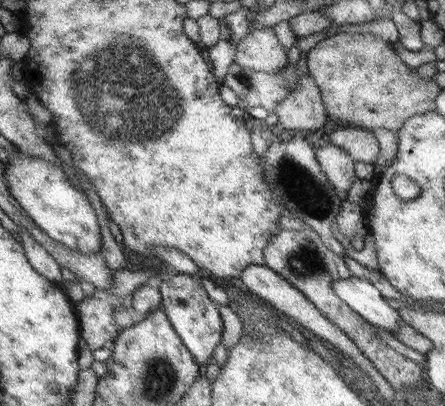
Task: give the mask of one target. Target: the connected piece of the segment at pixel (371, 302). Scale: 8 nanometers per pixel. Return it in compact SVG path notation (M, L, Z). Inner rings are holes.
M350 277L346 280L332 281L332 289L338 299L344 301L352 311L356 311L377 329L383 329L392 334L404 323L399 311L392 309L388 301L382 297L370 279Z

